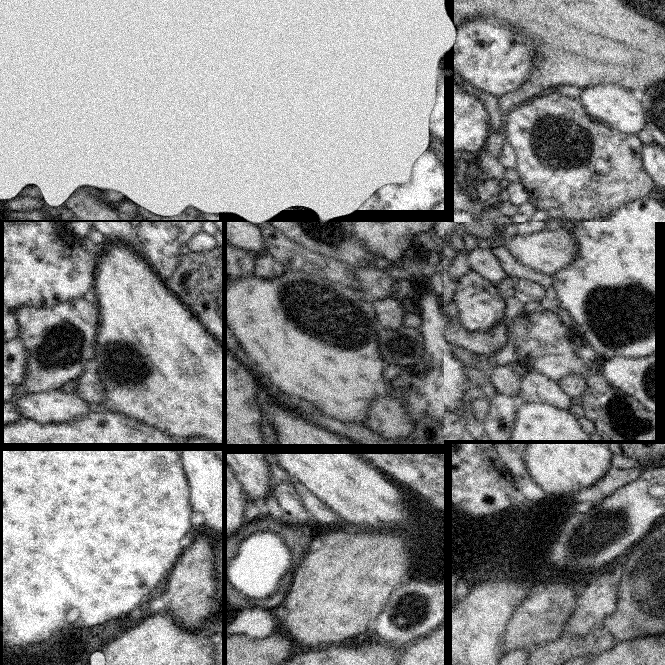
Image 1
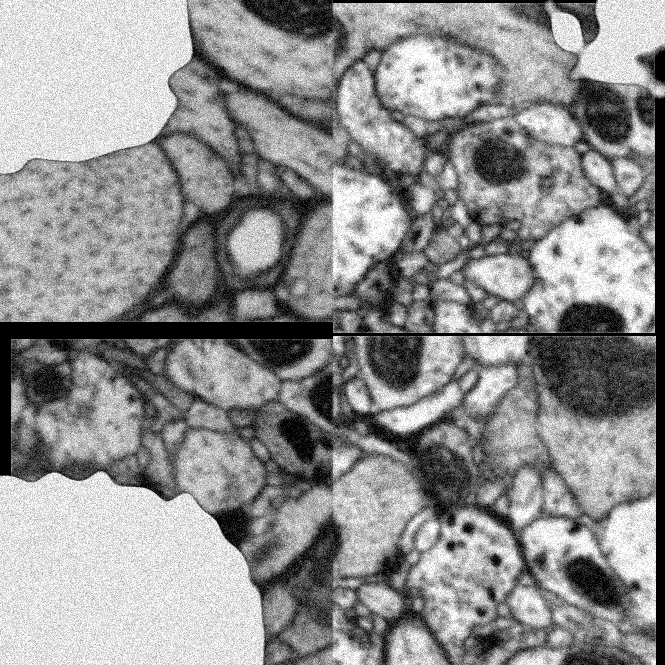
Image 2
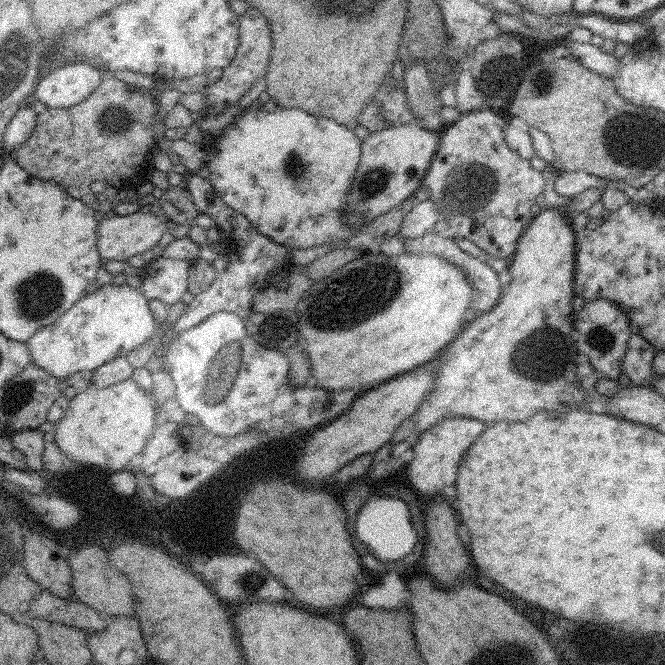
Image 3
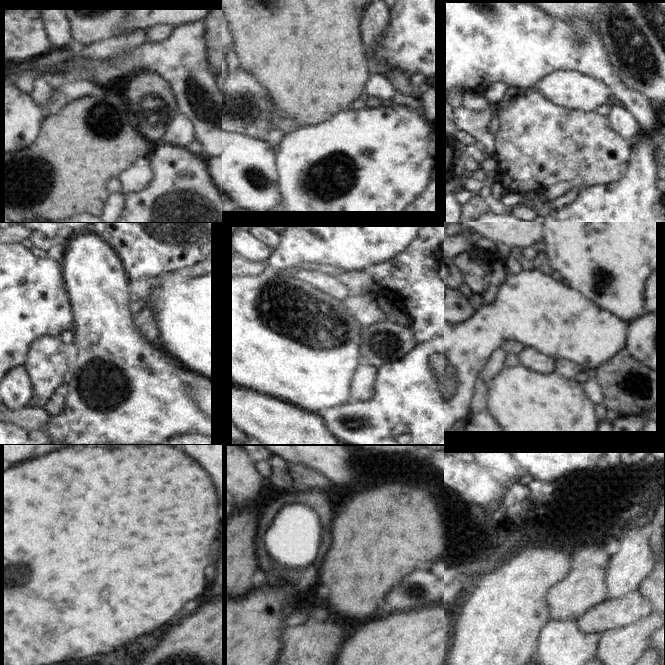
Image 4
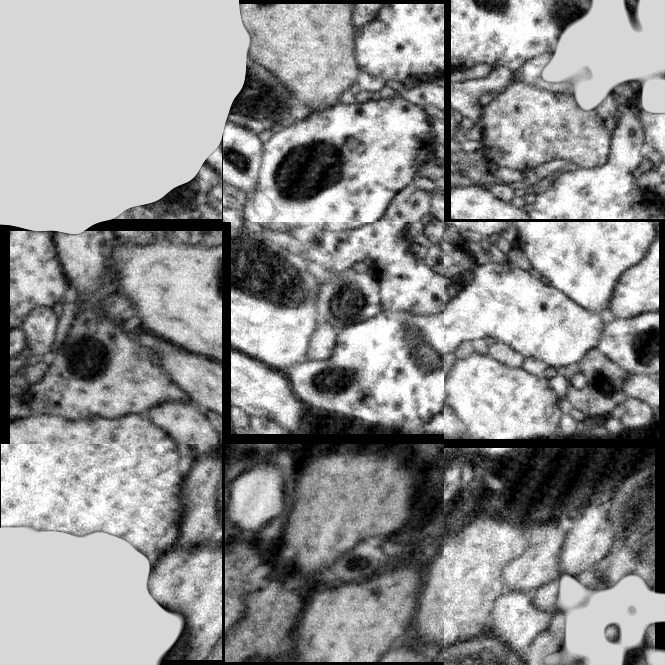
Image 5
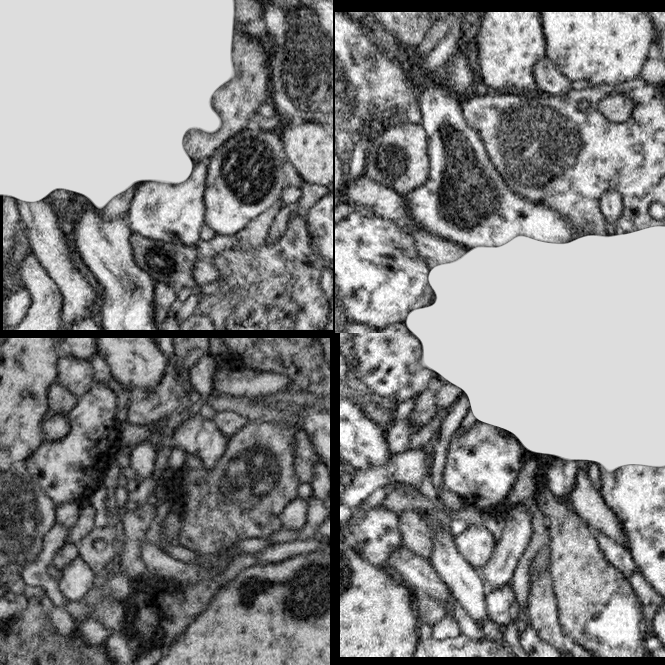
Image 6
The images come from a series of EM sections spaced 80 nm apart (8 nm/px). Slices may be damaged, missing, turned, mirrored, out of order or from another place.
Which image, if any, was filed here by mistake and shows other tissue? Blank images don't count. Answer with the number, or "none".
6

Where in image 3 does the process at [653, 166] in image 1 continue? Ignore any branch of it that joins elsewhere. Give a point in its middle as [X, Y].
[19, 130]

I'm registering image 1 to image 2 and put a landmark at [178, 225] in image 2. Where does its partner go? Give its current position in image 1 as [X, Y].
[188, 529]

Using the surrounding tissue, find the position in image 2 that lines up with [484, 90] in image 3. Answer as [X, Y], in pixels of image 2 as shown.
[465, 481]

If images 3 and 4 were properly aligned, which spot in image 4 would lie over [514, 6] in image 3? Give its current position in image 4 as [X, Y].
[128, 43]

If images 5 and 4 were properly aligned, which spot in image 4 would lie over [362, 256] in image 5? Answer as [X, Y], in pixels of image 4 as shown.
[392, 292]

